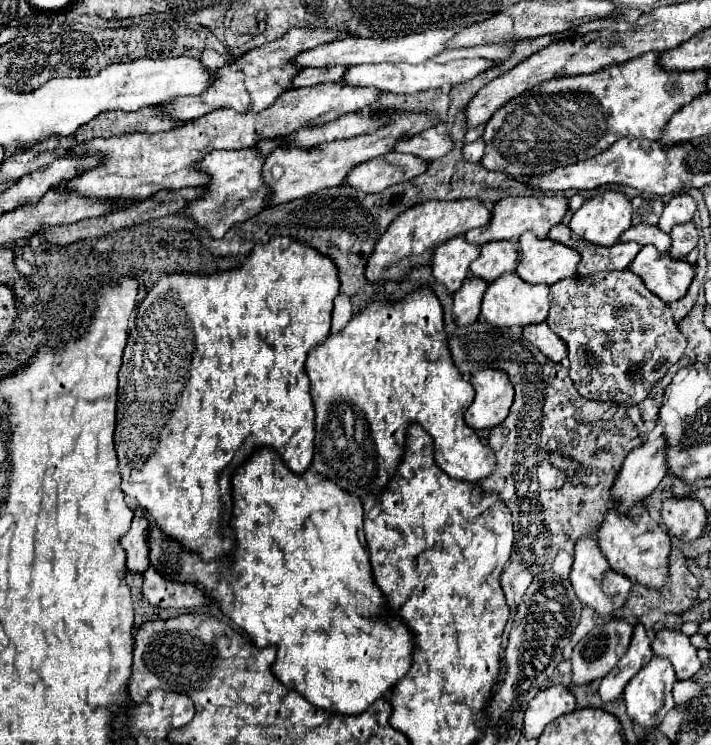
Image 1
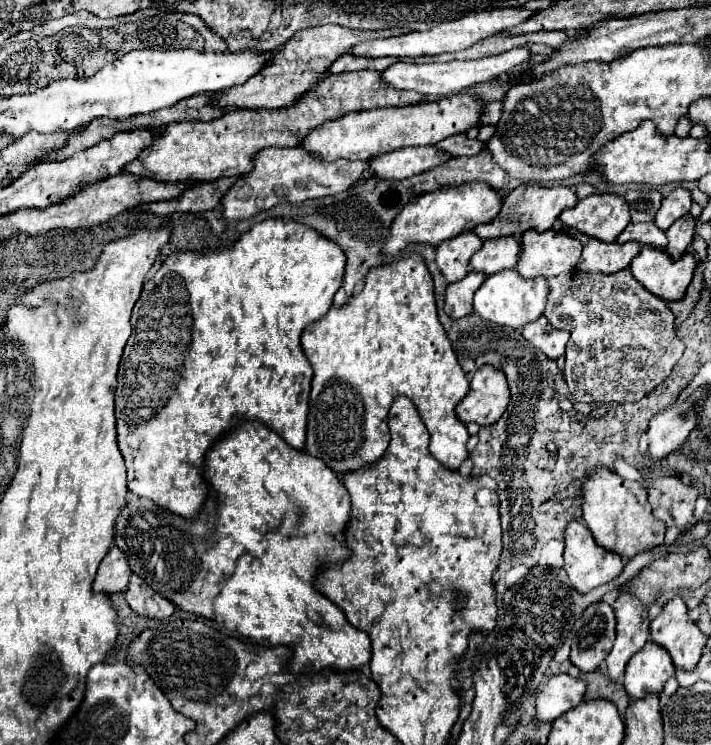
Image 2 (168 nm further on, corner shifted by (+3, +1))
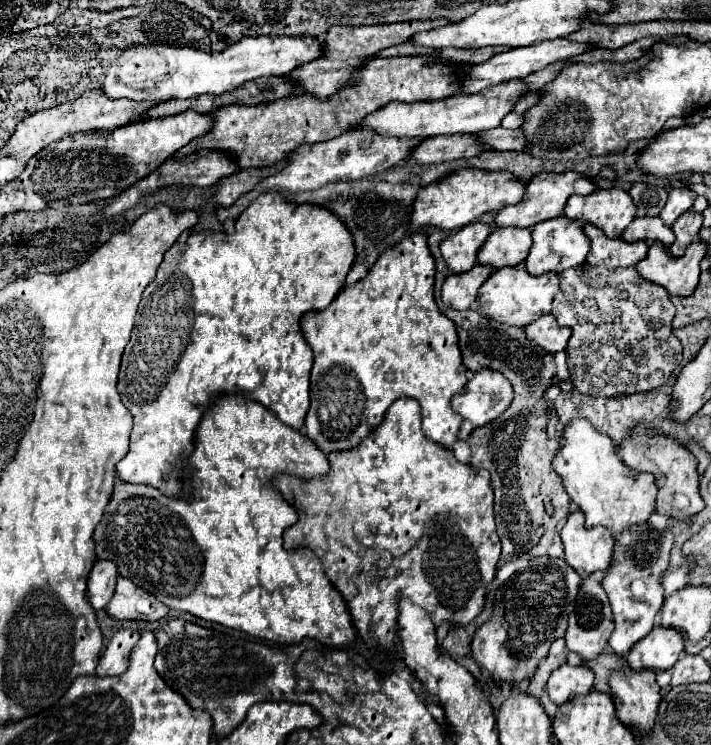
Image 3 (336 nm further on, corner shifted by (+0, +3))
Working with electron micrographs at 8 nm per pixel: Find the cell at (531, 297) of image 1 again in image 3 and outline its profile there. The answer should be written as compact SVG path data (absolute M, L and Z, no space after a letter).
M524 266L496 270L490 274L490 278L482 284L478 292L478 310L486 318L508 326L528 326L530 322L538 320L542 314L548 314L552 310L552 300L558 292L558 282L558 274L530 276Z

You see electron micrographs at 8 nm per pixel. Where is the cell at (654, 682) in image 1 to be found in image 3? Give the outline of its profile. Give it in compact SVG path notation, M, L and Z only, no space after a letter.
M658 626L650 632L650 636L634 644L626 660L634 672L660 672L670 670L676 664L680 652L684 652L682 636L678 636L678 632L674 632L672 628Z

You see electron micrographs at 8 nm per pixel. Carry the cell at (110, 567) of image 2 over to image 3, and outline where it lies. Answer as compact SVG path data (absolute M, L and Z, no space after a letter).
M98 560L88 576L88 602L94 610L106 608L110 598L114 596L118 580L118 566L112 560Z

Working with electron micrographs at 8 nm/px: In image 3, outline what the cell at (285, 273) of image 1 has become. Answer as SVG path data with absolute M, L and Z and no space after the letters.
M264 192L260 194L236 220L236 232L234 234L222 234L222 232L198 232L190 234L186 240L178 240L166 254L162 264L158 266L156 278L146 286L142 302L138 306L136 322L132 328L132 338L124 350L122 366L120 366L120 378L118 378L118 392L122 396L122 402L130 410L134 418L132 434L130 434L130 450L128 454L118 462L116 472L122 478L122 482L128 484L146 484L156 490L160 490L166 496L178 496L182 492L182 462L192 456L194 452L194 436L196 428L202 420L202 414L214 404L218 396L224 394L244 394L250 400L260 402L264 408L272 410L286 426L294 430L302 430L306 412L310 408L310 373L312 370L312 348L306 344L302 330L300 330L300 318L310 310L322 310L326 308L334 296L342 290L344 278L354 262L354 240L350 232L346 232L346 226L336 218L330 216L330 212L322 212L322 208L310 208L310 204L290 204L286 202L278 192Z

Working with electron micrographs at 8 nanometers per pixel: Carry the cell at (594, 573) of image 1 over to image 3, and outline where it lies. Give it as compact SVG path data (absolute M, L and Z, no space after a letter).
M572 512L560 530L566 562L590 576L594 572L606 572L614 560L614 538L606 528L586 528L582 512Z

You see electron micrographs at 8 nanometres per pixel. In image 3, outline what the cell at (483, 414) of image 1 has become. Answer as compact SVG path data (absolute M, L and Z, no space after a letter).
M482 368L474 372L462 394L452 398L452 408L474 426L484 426L510 406L512 396L512 384L502 372Z

